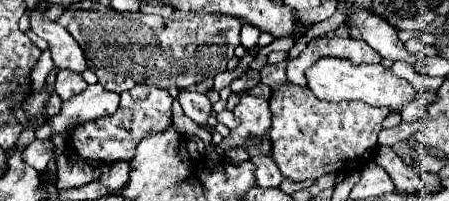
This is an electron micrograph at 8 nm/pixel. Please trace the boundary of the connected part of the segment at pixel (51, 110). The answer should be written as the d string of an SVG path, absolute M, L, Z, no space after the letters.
M53 92L47 100L49 102L45 104L45 118L53 118L53 116L57 116L61 112L61 98Z

